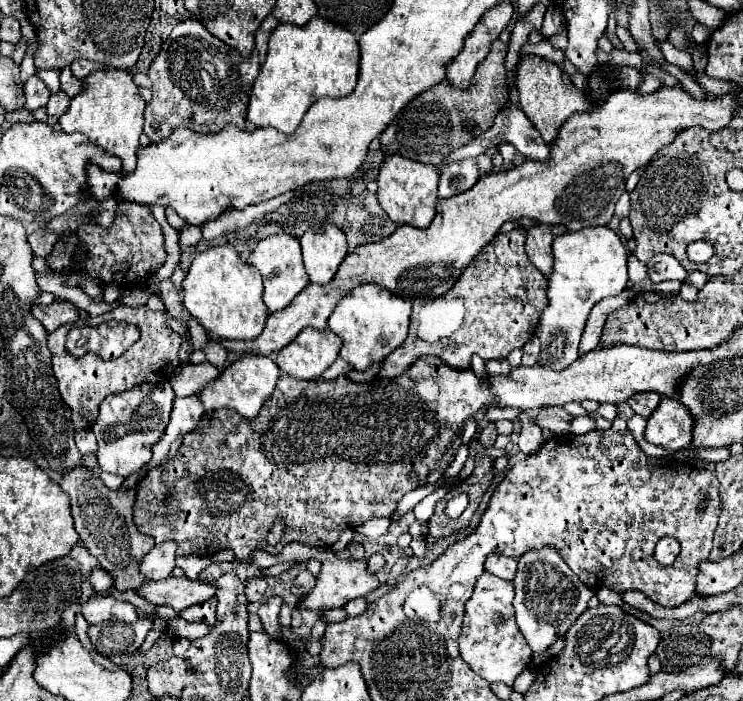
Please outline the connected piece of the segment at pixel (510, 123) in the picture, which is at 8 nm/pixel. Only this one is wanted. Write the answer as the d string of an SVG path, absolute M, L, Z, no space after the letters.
M508 104L494 118L494 124L490 130L474 138L468 146L456 150L444 164L456 162L468 156L476 158L484 154L488 148L498 148L504 142L514 144L520 154L524 154L526 158L534 158L534 160L544 160L548 158L548 152L550 152L548 144L544 142L540 132L534 128L534 124L528 120L528 116L520 110L520 106Z

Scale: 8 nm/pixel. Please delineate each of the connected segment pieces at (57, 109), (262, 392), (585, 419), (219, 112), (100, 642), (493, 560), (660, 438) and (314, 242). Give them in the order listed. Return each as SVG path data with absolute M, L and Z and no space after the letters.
M56 92L50 96L48 100L48 114L50 116L60 116L60 114L66 114L66 108L70 104L70 98L62 92Z
M244 356L244 358L236 360L234 364L230 364L220 374L220 378L216 378L216 382L210 382L200 392L200 400L204 402L204 408L208 412L220 410L220 408L230 408L230 410L236 410L244 418L256 418L256 414L260 412L264 402L272 396L278 378L280 378L280 370L272 358L268 358L268 356Z
M574 416L570 420L570 432L572 434L586 434L590 430L596 430L594 418L590 418L590 416Z
M196 18L180 22L164 40L160 54L148 70L148 78L152 80L152 100L144 110L144 134L158 144L170 138L172 130L178 126L198 134L216 134L228 126L244 130L244 114L258 72L258 52L246 60L238 50L226 46L214 34L208 34Z
M140 618L132 624L126 622L100 622L88 628L92 644L108 656L134 654L134 650L144 642L146 634L152 630L150 618Z
M490 554L486 558L486 570L498 578L504 578L504 580L512 580L514 578L514 572L516 572L516 564L518 560L512 560L508 556L502 556L502 554Z
M662 396L660 406L648 418L644 438L650 444L668 448L670 452L688 448L688 442L692 440L692 416L682 402Z
M332 224L320 230L310 228L302 234L300 244L310 282L328 284L346 256L344 232Z

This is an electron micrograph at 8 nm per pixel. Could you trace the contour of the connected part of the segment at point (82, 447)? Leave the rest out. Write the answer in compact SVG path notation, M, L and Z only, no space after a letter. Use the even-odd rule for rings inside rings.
M92 430L76 432L76 446L78 446L80 454L84 454L84 456L98 452L98 444L96 444L96 438L94 438Z

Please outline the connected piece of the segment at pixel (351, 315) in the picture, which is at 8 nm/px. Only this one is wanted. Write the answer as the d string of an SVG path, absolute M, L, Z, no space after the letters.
M362 284L348 292L332 316L328 318L328 328L342 338L340 358L352 364L356 370L368 370L374 362L382 362L392 350L396 350L408 336L412 304L394 296L392 292L376 286Z

